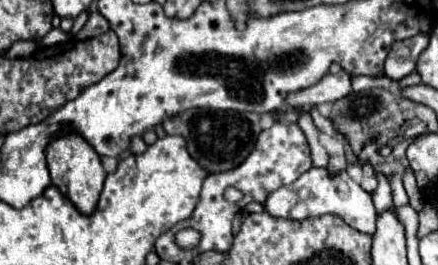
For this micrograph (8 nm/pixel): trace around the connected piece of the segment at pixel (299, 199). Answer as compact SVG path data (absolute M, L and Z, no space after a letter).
M309 169L307 173L303 173L297 181L293 181L291 185L285 185L277 191L273 191L267 201L265 201L265 213L269 213L271 217L277 219L307 219L307 217L319 217L319 215L327 215L327 213L335 213L339 215L347 225L351 225L353 229L373 235L375 231L375 207L371 201L371 195L361 189L359 183L355 183L347 171L341 171L339 175L331 177L327 169Z

